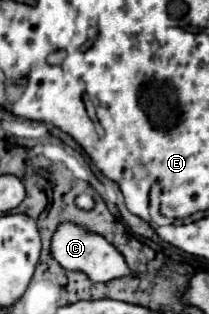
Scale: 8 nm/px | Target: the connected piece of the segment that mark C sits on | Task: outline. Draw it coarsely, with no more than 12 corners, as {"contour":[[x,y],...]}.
{"contour":[[60,223],[52,257],[90,281],[130,275],[124,255],[100,233]]}

